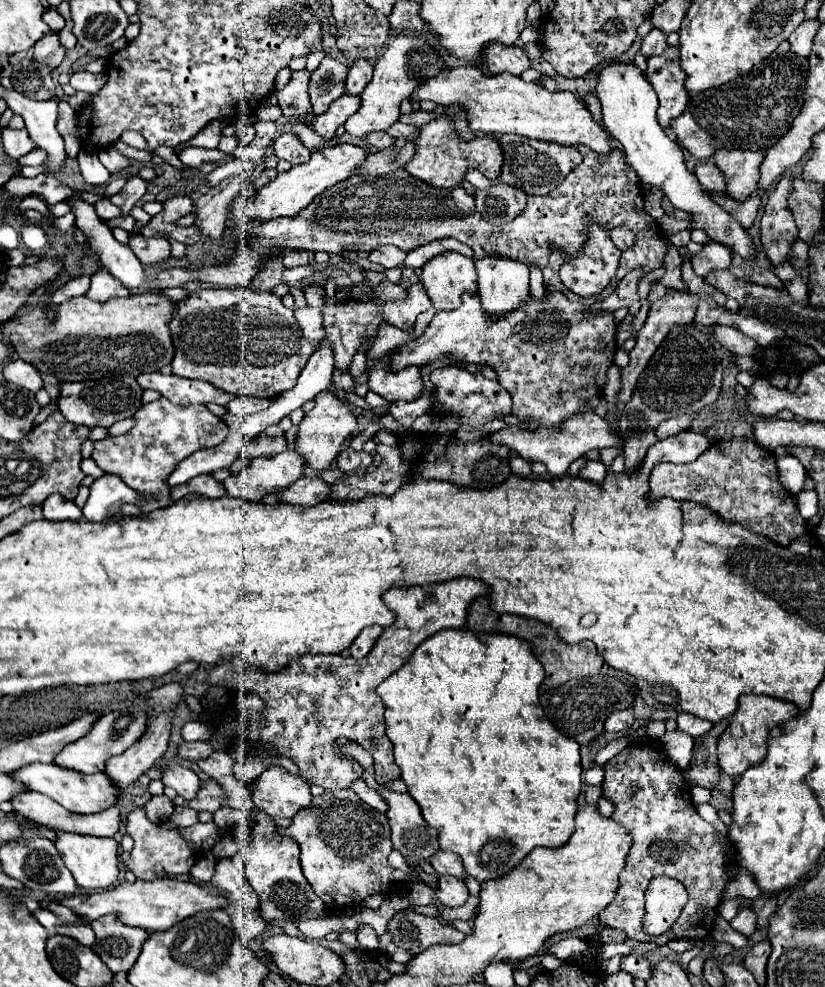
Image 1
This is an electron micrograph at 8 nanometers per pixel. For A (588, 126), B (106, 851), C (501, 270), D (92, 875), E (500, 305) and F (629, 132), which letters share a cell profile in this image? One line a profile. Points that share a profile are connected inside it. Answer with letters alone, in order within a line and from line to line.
A
B D
C E
F

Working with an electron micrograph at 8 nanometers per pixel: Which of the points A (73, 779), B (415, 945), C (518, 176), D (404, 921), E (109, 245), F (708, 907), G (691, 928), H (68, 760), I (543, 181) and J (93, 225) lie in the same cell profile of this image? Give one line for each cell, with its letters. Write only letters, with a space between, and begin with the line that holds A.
A
B D
C I
E J
F G
H

